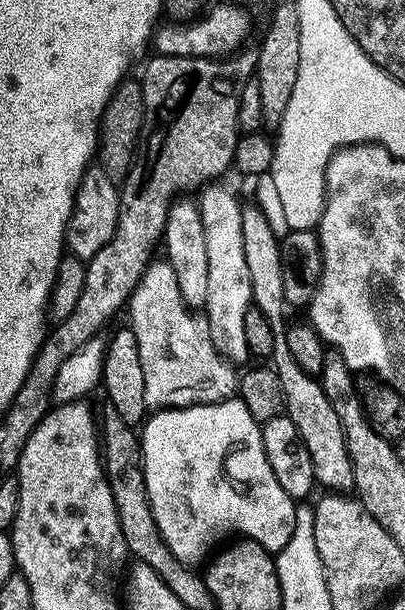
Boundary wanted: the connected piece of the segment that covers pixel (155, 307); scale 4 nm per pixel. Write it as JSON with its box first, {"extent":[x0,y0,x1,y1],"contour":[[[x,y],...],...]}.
{"extent":[129,263,240,409],"contour":[[[152,263],[147,269],[129,305],[129,327],[141,350],[148,409],[193,408],[236,399],[240,378],[236,365],[217,350],[206,315],[196,314],[185,302],[173,266],[162,263]]]}

